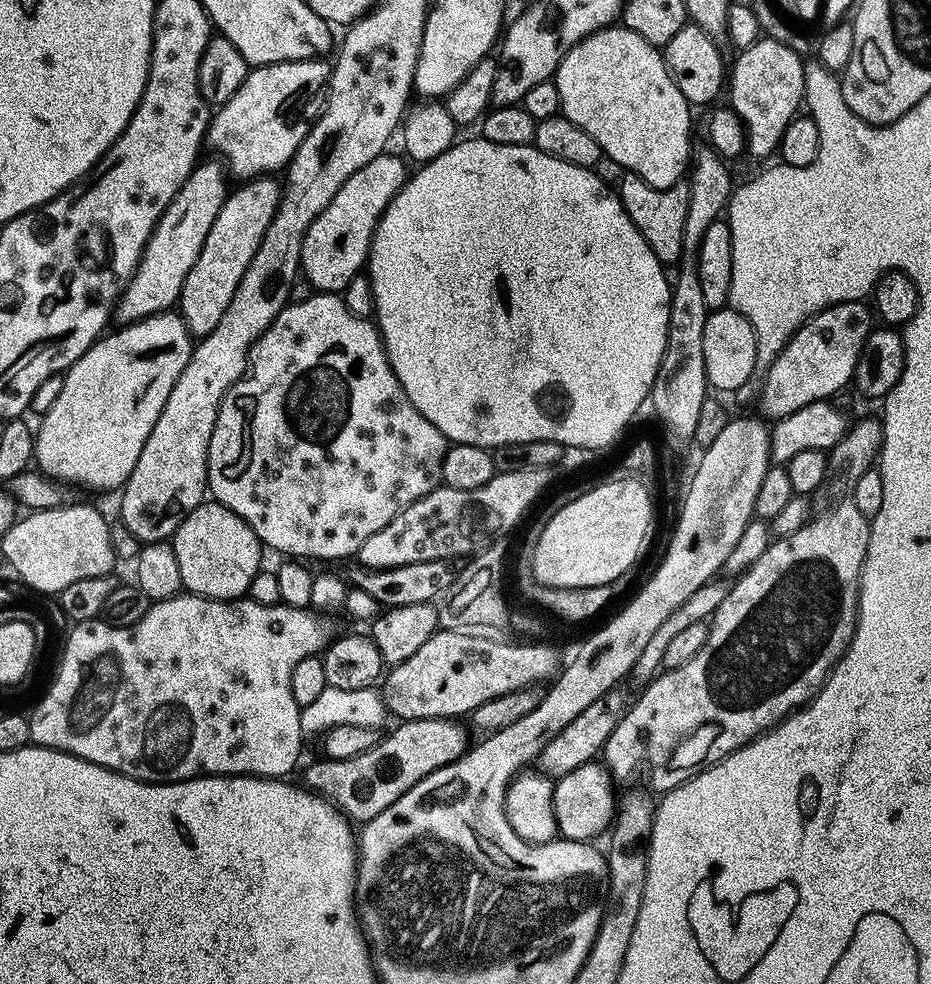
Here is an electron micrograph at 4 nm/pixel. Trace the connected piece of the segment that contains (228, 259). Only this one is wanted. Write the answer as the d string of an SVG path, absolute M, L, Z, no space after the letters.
M265 174L239 186L241 188L233 187L229 191L222 210L218 210L218 218L214 218L214 226L210 226L210 234L206 234L206 242L180 291L178 315L196 338L210 335L214 326L222 322L258 246L264 241L274 214L280 209L282 184L279 179L276 181Z

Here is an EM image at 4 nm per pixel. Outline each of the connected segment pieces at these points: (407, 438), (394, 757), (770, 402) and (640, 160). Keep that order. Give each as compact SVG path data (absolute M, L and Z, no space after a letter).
M312 294L316 296L308 296L305 300L289 303L288 307L278 313L274 318L271 326L256 339L256 343L248 350L248 366L243 376L232 385L230 391L224 395L223 402L220 403L220 413L216 419L216 425L212 431L212 437L208 443L208 483L207 487L210 489L210 496L217 504L222 504L228 508L236 516L242 517L243 520L254 530L254 534L259 538L261 545L273 548L276 552L285 552L285 557L288 558L304 558L300 556L313 556L316 560L340 560L343 556L355 557L359 553L360 548L366 542L366 538L370 538L378 530L382 530L387 526L399 512L407 508L409 504L413 504L415 500L422 499L427 496L433 488L441 483L442 473L444 470L444 457L448 455L450 441L447 436L444 436L439 430L438 426L434 426L428 421L424 415L418 411L417 408L410 402L410 398L405 394L404 388L398 382L398 378L394 374L394 370L388 361L388 353L384 350L384 342L382 339L382 332L375 323L372 324L368 320L359 320L346 305L340 301L341 297L336 294Z
M455 719L405 720L388 737L380 738L372 749L345 760L321 758L304 772L303 783L317 796L334 805L349 821L363 826L378 818L386 806L398 802L426 774L461 759L466 751L464 732Z
M864 302L832 304L817 312L792 335L791 340L780 349L779 356L766 368L768 377L760 392L760 408L765 417L789 416L794 410L813 404L815 400L832 398L835 392L853 383L856 365L865 355L868 338L874 331L874 312L866 305Z
M623 26L604 28L600 32L595 32L593 36L588 36L582 42L575 44L573 48L564 55L554 79L558 86L558 94L560 95L560 112L567 120L574 122L574 126L586 130L586 134L590 134L590 138L594 138L594 142L598 142L601 153L603 153L607 159L609 156L614 163L621 164L624 170L641 176L647 184L655 188L672 188L685 179L686 173L690 168L690 153L694 147L694 139L692 140L693 109L690 107L688 99L682 94L682 90L678 90L678 86L674 86L674 82L668 73L668 67L664 64L661 49L657 47L657 45L646 42L646 38L634 34L631 30Z

